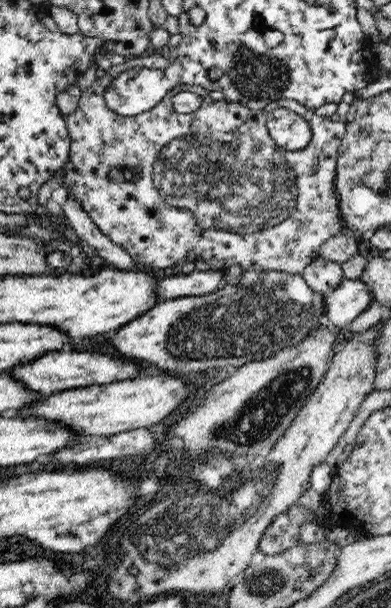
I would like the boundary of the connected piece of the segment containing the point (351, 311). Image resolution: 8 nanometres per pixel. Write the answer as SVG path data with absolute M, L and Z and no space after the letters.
M344 278L342 282L325 296L325 317L328 325L336 328L351 323L365 311L365 307L374 299L369 286L361 280Z

